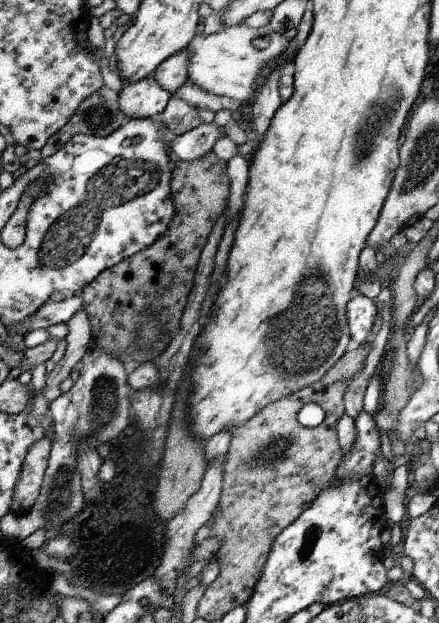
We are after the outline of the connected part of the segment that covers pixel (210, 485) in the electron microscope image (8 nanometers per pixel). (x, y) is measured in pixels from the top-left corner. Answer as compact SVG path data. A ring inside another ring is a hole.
M225 454L213 460L210 466L204 473L201 487L198 489L196 494L193 494L186 503L186 506L171 520L167 523L165 529L166 542L164 545L164 554L160 565L155 569L153 578L159 582L161 589L173 595L175 588L177 587L177 580L181 573L187 568L189 553L195 546L194 536L196 532L208 523L213 516L213 512L216 510L223 481L223 464L225 461Z

